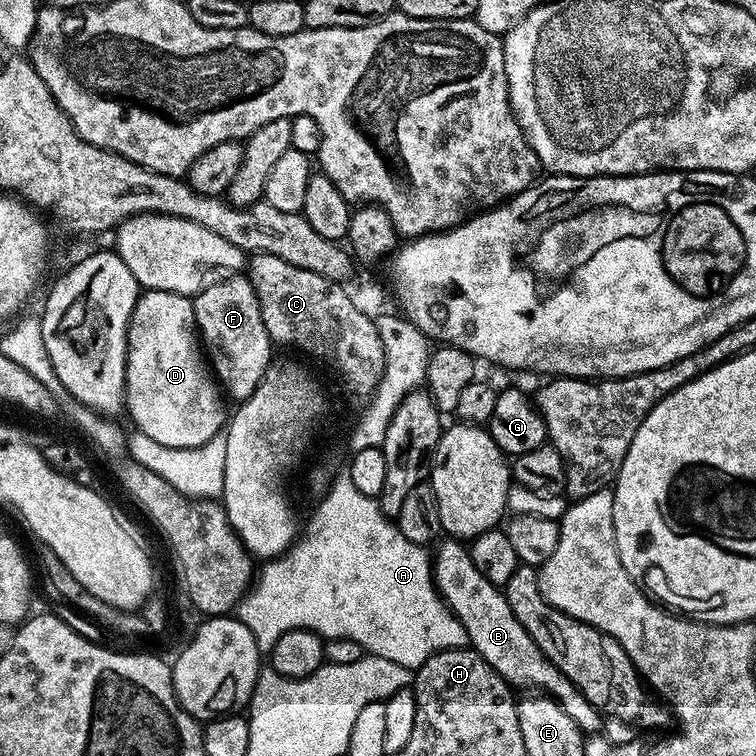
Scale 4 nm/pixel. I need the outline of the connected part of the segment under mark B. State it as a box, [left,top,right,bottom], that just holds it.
[432,538,602,733]

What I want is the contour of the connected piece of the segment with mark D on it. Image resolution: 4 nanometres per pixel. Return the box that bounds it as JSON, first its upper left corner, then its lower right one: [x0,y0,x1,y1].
[124,290,226,448]

